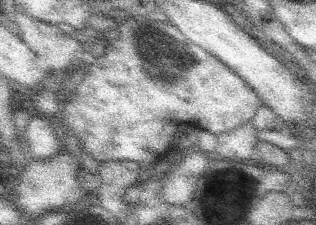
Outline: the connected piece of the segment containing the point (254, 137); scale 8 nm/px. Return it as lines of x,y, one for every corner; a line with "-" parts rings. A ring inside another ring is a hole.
244,123
234,131
226,131
216,137
214,155
216,159
252,159
258,145
258,129
254,123

